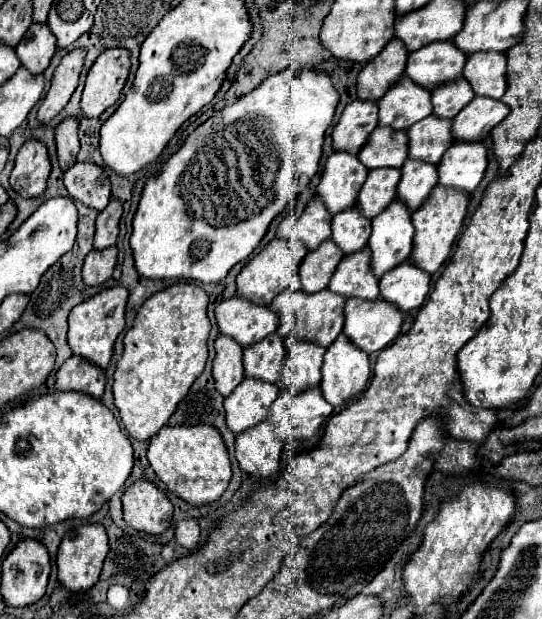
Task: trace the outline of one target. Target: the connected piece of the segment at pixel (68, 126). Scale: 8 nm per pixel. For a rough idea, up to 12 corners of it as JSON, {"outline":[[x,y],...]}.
{"outline":[[66,117],[56,129],[64,169],[80,151],[78,119]]}

